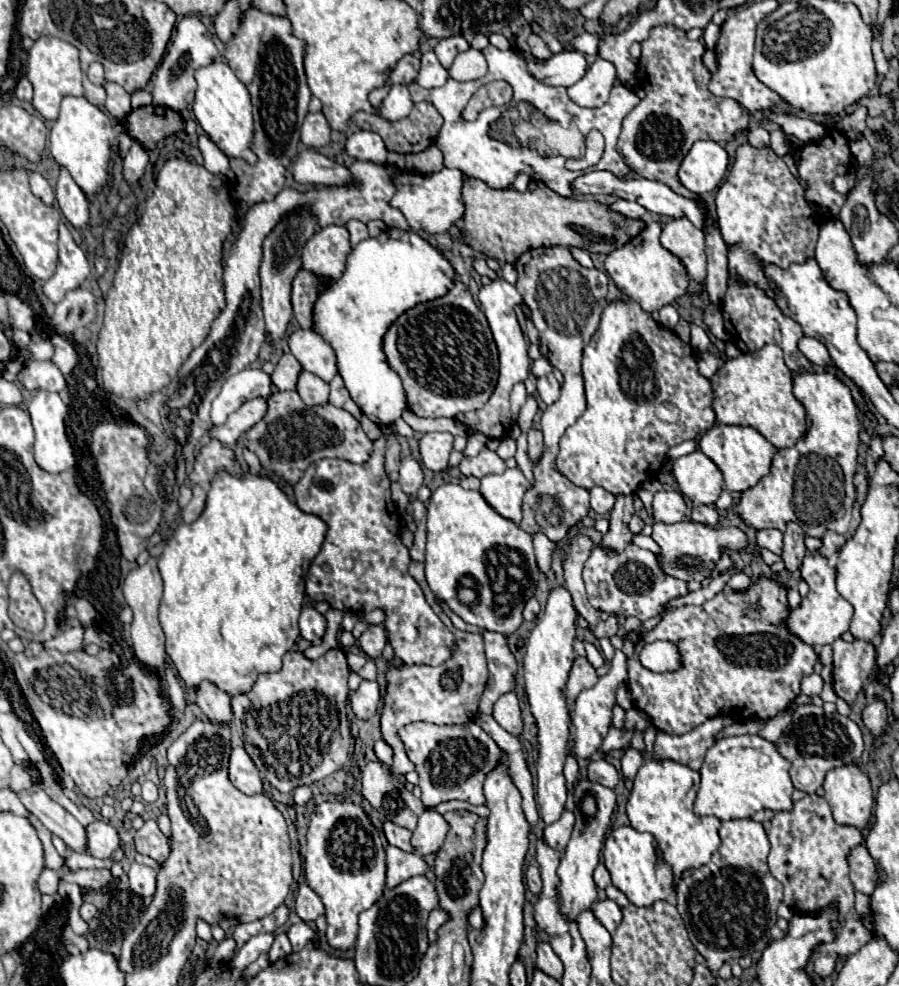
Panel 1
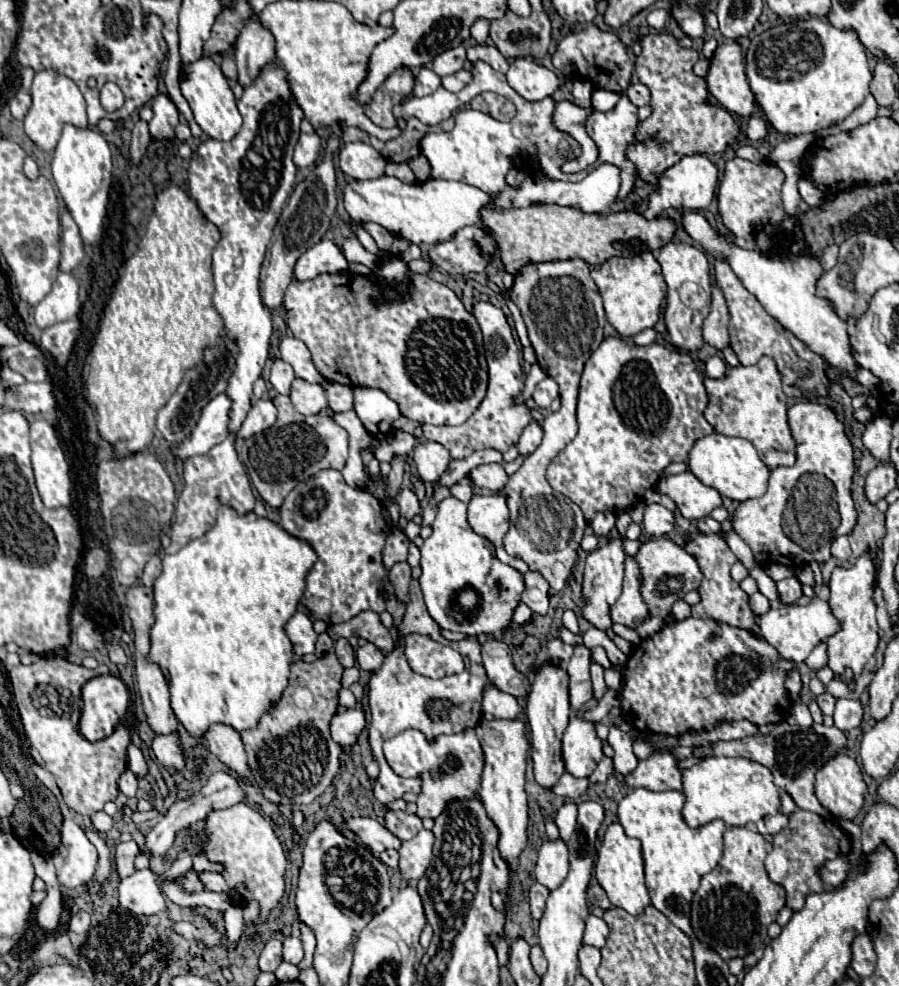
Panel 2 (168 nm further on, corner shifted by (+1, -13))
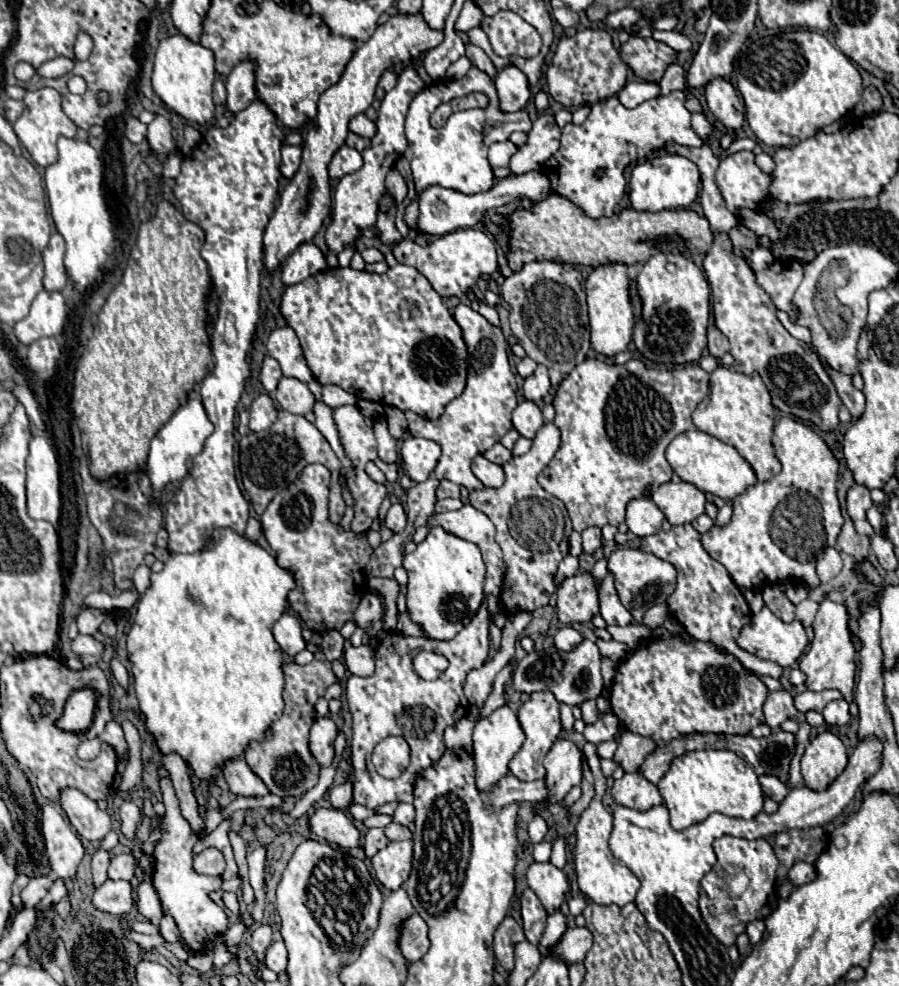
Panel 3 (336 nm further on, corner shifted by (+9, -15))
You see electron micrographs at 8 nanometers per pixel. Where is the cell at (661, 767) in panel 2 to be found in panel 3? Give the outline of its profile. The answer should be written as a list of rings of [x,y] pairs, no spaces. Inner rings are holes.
[[[641,772],[623,774],[623,778],[615,780],[611,794],[617,804],[635,808],[635,810],[647,810],[647,808],[663,802],[663,796],[661,796],[657,784],[649,782]]]

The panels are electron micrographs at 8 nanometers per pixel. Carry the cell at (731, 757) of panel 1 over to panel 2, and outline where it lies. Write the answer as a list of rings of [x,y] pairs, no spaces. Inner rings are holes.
[[[709,758],[701,760],[693,768],[683,770],[685,806],[681,810],[683,820],[691,826],[703,826],[711,820],[725,820],[727,826],[755,824],[767,814],[775,814],[781,806],[779,788],[773,784],[771,772],[747,758]]]

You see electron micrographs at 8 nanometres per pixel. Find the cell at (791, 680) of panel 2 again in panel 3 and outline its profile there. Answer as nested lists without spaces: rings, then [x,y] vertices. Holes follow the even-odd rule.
[[[681,524],[673,526],[669,532],[657,532],[653,536],[643,538],[641,550],[651,552],[677,568],[677,588],[675,592],[667,598],[669,604],[669,614],[685,626],[685,630],[697,638],[697,640],[709,640],[715,642],[723,648],[727,648],[731,654],[735,654],[739,660],[743,660],[743,666],[759,676],[771,676],[775,680],[781,678],[783,668],[771,660],[763,660],[747,650],[743,650],[737,644],[741,628],[751,620],[751,610],[739,592],[737,584],[731,580],[727,574],[725,566],[713,560],[703,544],[701,544],[701,534],[691,526],[691,524]]]

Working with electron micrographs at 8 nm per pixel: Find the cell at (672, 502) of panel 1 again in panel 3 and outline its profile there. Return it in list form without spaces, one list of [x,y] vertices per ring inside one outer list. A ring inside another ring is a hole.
[[[637,498],[627,504],[627,526],[633,534],[645,538],[661,530],[663,512],[651,498]]]

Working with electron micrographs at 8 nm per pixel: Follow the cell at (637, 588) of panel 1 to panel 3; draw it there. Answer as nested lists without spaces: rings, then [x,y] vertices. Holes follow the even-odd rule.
[[[608,571],[600,587],[600,614],[607,624],[615,626],[629,626],[633,616],[621,604],[619,594],[614,586],[614,575]]]

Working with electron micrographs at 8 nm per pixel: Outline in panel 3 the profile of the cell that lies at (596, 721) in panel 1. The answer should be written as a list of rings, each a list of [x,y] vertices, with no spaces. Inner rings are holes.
[[[557,738],[555,744],[551,746],[549,754],[545,756],[543,764],[547,768],[547,776],[545,782],[551,788],[551,796],[549,802],[557,802],[563,800],[565,794],[581,782],[581,774],[583,774],[583,750],[567,740],[567,738]]]

